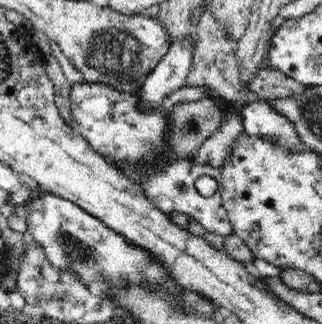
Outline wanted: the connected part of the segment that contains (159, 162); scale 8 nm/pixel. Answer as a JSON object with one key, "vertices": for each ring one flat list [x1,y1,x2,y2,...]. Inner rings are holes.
{"vertices":[[76,83,71,90,71,111,75,118,78,134,86,140,92,152,100,155,108,165,124,172,134,179,142,189,142,195,161,213,171,220,172,214,186,215,188,219,202,224,206,232,223,238,234,234,232,223,226,214,220,188,205,198,198,192,194,182,200,176,215,178,220,186,221,167,216,168,207,162,199,162,196,154,174,156,166,142,170,134,170,113,166,113,163,103,147,102,139,93,123,93,108,86,94,83],[183,182,186,190,177,185]]}

